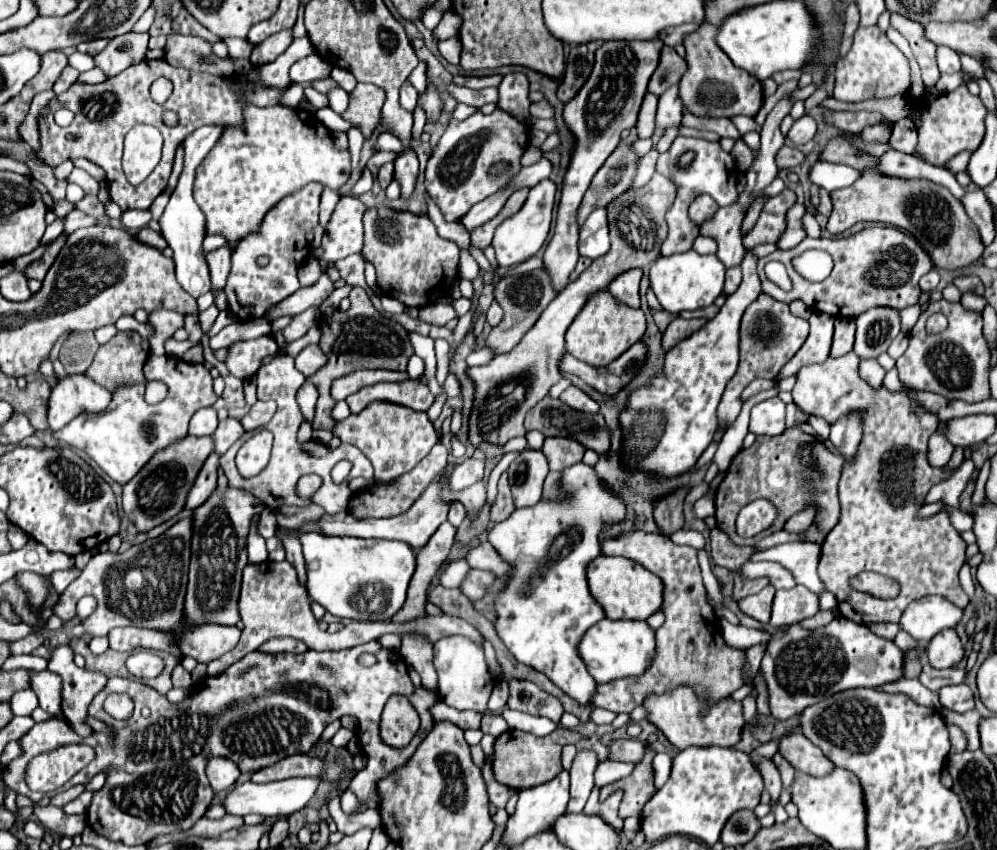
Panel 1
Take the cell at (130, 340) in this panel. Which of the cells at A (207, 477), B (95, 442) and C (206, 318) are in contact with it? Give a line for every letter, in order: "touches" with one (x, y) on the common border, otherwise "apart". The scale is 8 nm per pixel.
A: apart
B: touches (137, 381)
C: apart

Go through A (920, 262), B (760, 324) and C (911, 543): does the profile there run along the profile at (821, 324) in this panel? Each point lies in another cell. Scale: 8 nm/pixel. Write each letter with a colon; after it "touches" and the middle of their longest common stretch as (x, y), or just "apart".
A: touches (824, 312)
B: touches (797, 349)
C: touches (812, 364)

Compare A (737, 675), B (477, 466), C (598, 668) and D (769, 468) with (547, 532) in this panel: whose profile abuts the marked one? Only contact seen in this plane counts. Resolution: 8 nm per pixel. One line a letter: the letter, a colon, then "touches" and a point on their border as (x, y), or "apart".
A: touches (593, 693)
B: apart
C: touches (580, 654)
D: apart

